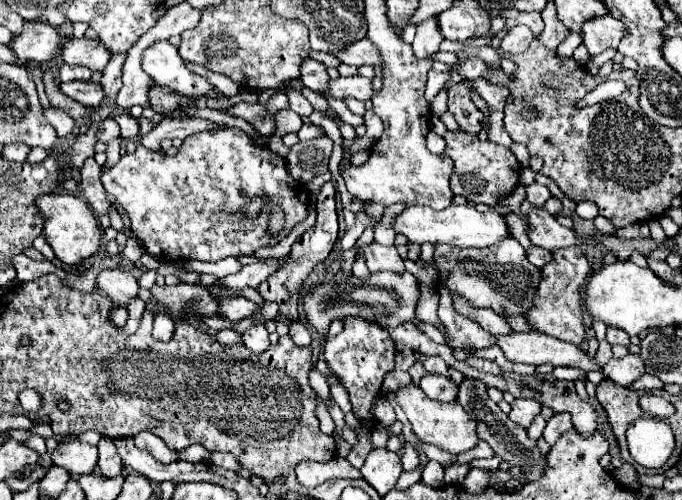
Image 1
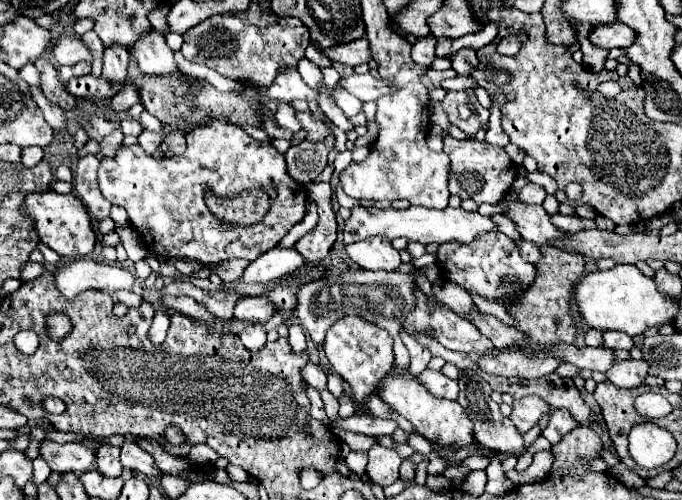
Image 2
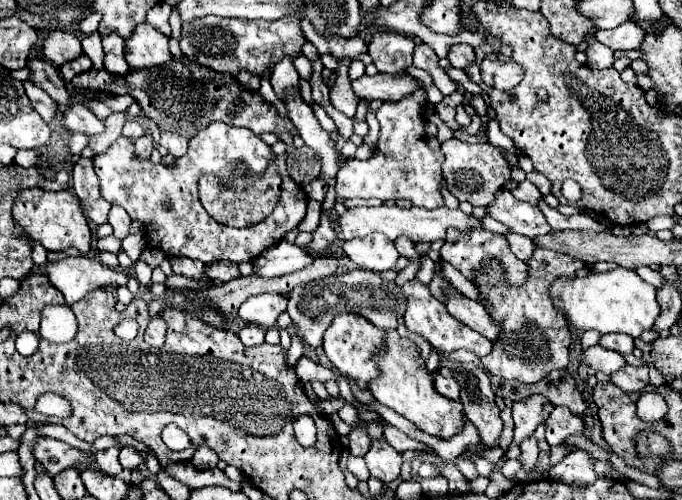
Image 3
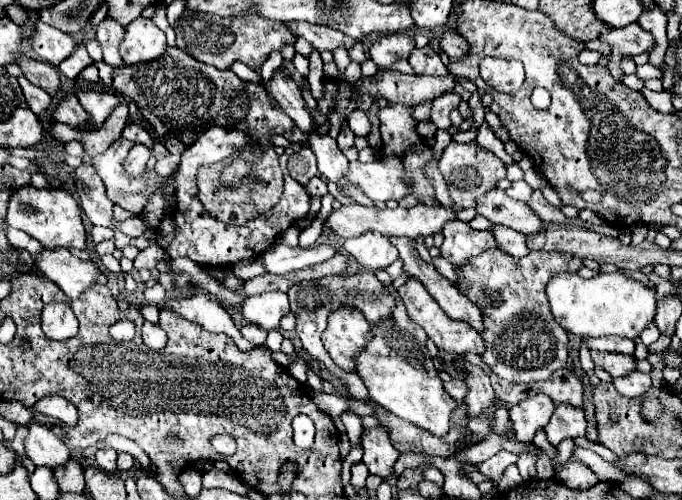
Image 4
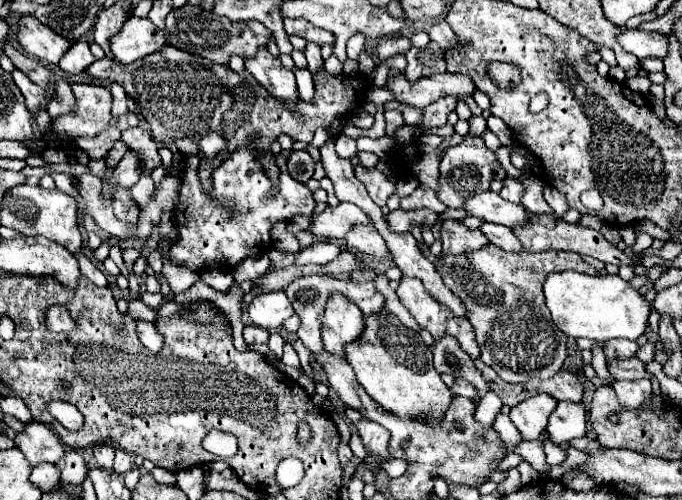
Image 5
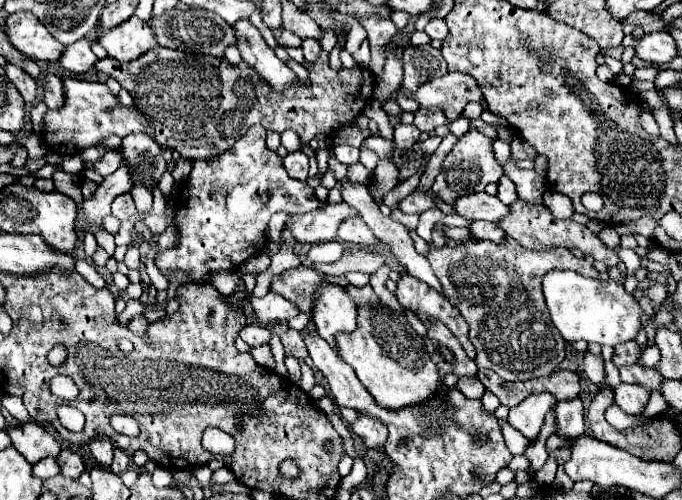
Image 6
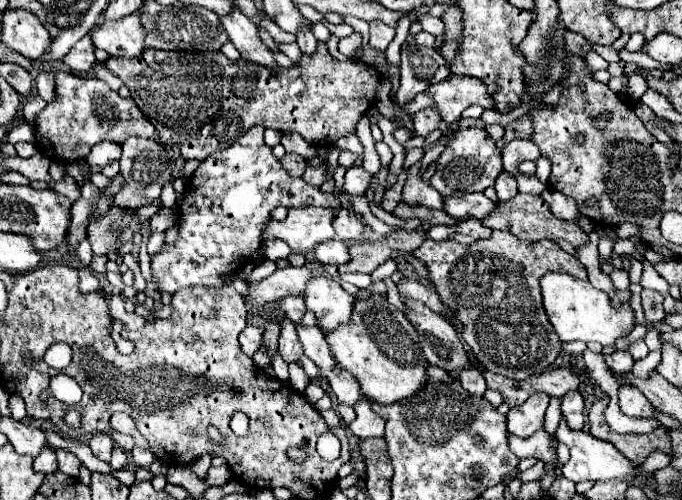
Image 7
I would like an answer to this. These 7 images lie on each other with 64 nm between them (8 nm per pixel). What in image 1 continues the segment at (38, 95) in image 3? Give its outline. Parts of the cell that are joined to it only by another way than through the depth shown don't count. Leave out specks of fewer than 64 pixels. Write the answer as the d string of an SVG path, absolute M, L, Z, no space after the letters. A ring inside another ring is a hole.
M54 106L46 108L46 110L44 110L44 116L46 116L46 120L56 128L56 134L58 134L58 136L70 134L70 132L74 130L74 126L76 126L74 118L70 118L66 112L62 112L60 108L54 108Z

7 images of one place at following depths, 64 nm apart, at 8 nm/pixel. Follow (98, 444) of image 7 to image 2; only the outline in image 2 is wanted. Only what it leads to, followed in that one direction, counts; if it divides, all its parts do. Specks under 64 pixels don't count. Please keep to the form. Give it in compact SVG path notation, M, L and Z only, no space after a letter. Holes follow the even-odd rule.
M104 444L96 452L96 466L104 476L120 476L122 474L122 464L120 464L120 448Z

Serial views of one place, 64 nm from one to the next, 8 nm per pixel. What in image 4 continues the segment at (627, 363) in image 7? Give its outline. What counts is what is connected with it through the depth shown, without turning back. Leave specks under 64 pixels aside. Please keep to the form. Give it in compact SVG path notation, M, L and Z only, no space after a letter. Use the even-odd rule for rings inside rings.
M606 336L606 338L590 338L586 340L590 350L600 352L616 352L616 354L634 354L634 340L618 338L618 336Z

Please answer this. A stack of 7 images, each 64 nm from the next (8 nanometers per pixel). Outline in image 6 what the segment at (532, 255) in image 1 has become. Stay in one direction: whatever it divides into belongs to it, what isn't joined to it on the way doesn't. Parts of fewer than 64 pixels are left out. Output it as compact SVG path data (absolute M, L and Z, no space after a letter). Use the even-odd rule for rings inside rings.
M484 220L470 222L468 230L470 230L470 234L472 234L474 238L478 238L478 240L492 240L492 242L500 242L500 240L504 240L504 236L506 236L502 228L498 228L498 226L496 226L496 224L492 224L492 222L484 222Z

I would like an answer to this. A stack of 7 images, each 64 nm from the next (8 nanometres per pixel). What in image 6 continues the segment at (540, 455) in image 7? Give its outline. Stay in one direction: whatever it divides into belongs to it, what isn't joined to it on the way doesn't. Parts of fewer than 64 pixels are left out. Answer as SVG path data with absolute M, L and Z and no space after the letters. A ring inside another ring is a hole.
M502 420L502 432L504 432L504 438L506 438L506 446L508 450L518 456L518 454L524 454L526 448L530 446L530 440L524 438L518 430L514 430L506 420Z

